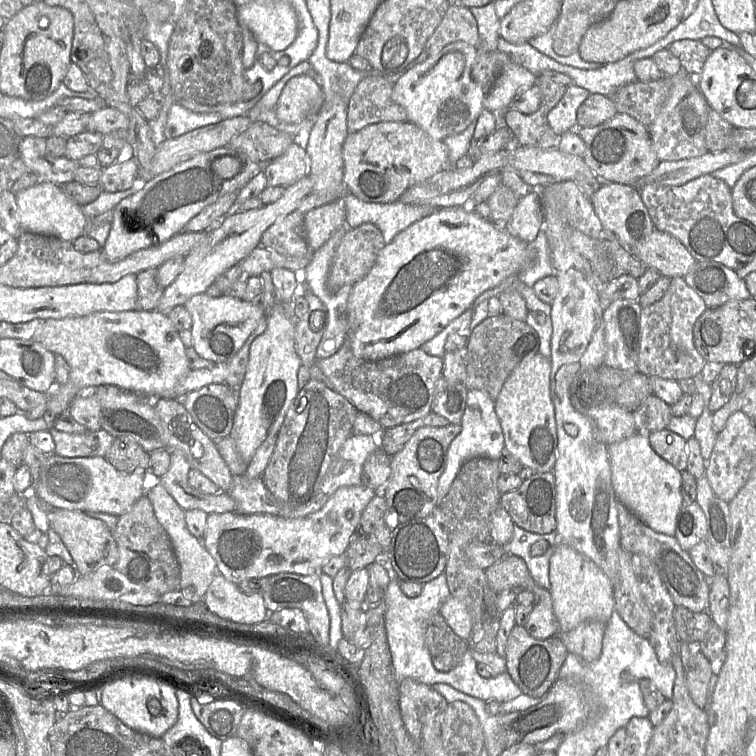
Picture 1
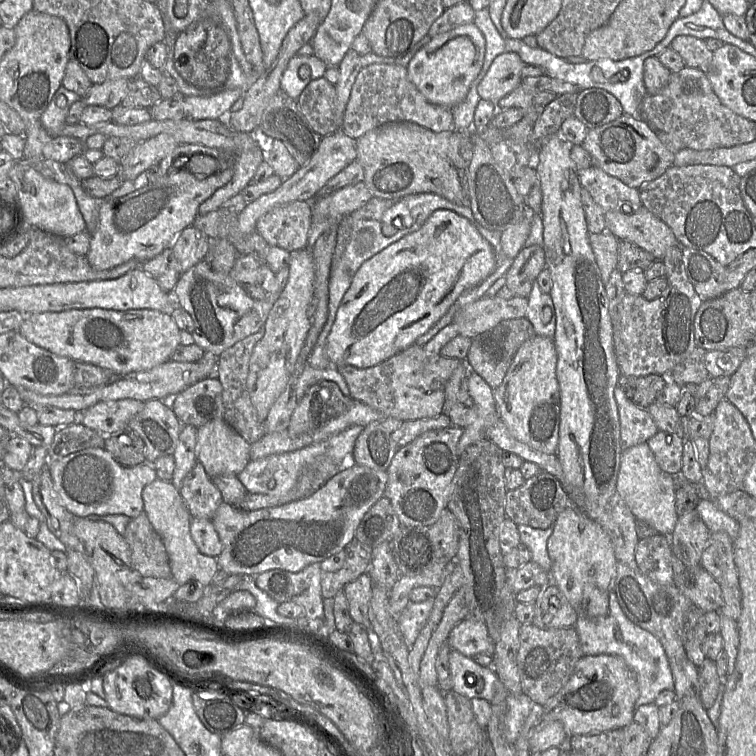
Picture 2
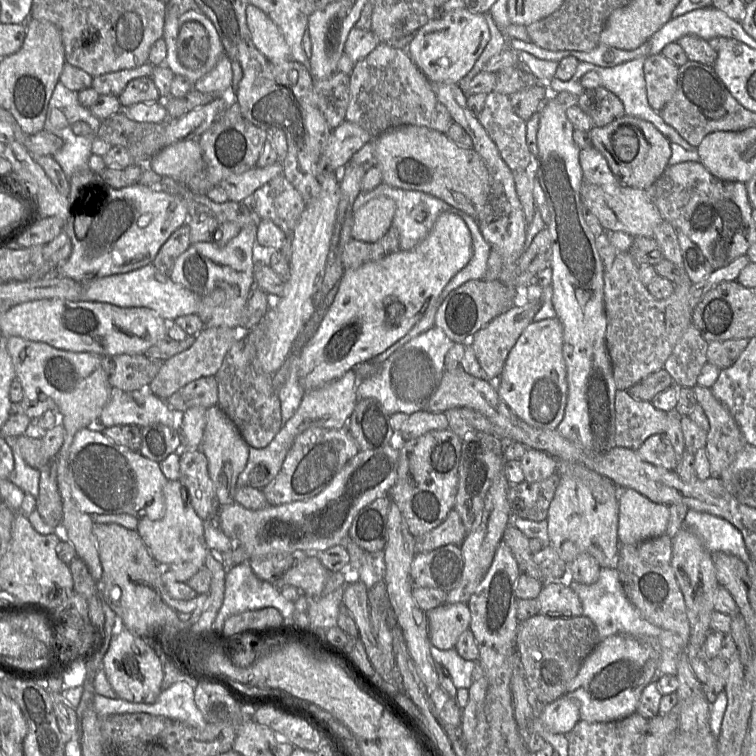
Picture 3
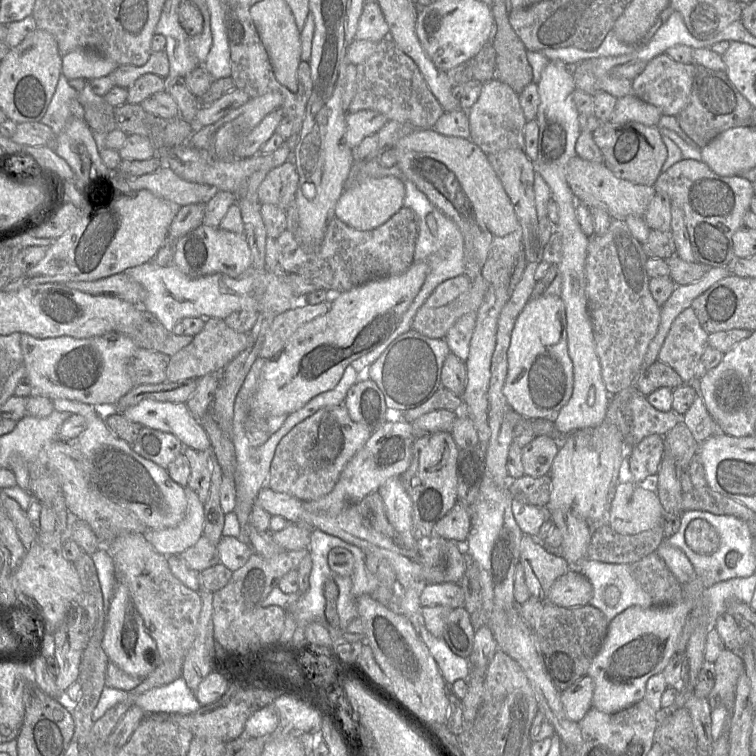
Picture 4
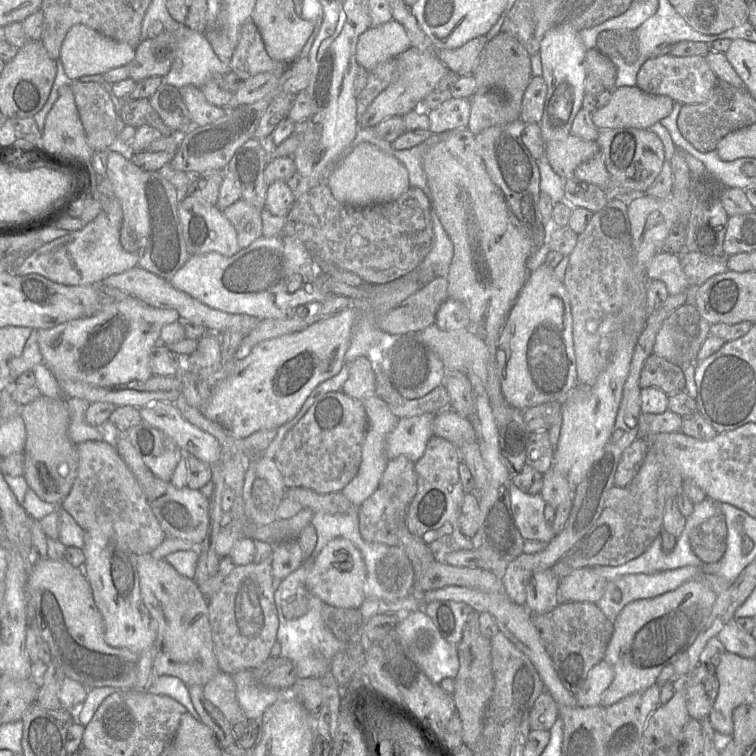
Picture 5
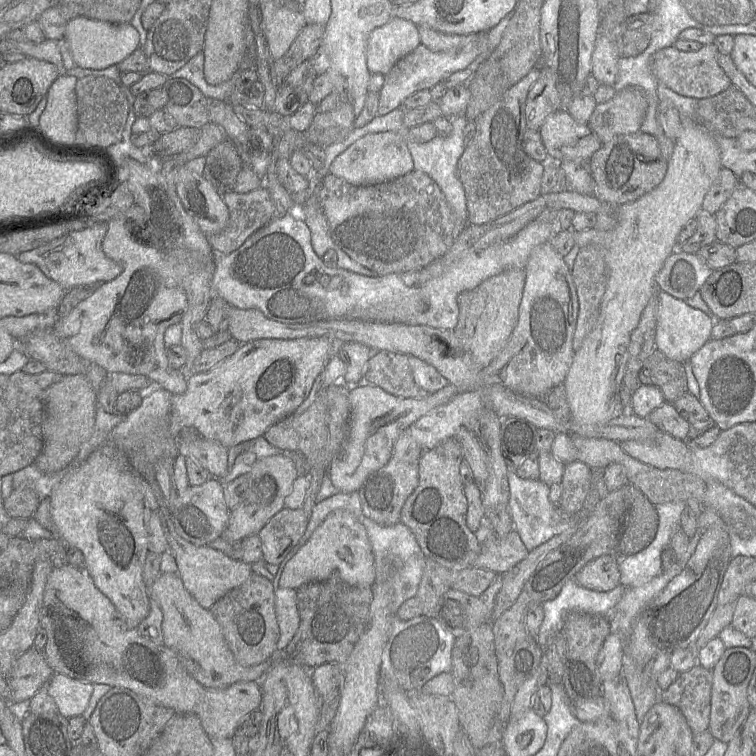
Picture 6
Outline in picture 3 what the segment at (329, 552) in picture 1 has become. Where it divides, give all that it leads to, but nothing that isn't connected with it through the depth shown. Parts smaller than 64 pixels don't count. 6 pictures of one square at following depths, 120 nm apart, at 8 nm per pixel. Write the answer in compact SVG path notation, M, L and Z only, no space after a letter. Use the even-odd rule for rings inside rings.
M394 431L389 445L359 450L330 483L311 498L258 510L247 509L235 502L221 506L217 526L233 540L235 546L246 548L249 559L296 550L319 553L340 545L347 537L355 516L375 499L387 495L395 484L399 449L403 442L399 431ZM235 529L239 529L238 537L234 535Z

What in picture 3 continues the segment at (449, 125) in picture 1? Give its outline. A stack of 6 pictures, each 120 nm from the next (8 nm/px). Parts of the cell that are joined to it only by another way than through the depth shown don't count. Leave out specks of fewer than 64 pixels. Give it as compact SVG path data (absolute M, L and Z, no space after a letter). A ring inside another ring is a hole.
M466 7L457 9L430 20L419 28L407 47L409 57L430 83L455 83L472 69L490 39L490 31L484 13L474 13Z

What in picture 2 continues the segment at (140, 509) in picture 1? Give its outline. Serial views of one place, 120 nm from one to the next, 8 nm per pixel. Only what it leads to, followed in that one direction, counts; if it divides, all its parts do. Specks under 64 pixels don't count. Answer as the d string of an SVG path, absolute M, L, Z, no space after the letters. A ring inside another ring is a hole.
M144 511L130 520L123 536L130 547L132 568L142 577L172 578L165 546Z

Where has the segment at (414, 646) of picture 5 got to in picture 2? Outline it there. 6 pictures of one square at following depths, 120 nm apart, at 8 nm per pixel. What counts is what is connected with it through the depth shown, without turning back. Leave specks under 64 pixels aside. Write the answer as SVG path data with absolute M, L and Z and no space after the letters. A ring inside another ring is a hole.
M452 649L449 653L452 690L468 699L482 698L489 702L498 690L507 690L493 667L484 667Z

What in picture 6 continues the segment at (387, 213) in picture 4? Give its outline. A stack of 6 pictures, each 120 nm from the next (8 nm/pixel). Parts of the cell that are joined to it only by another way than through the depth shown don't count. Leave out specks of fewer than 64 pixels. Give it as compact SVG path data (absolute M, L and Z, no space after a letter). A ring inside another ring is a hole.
M396 132L367 134L338 155L330 166L330 174L357 186L374 185L396 179L414 170L407 137Z

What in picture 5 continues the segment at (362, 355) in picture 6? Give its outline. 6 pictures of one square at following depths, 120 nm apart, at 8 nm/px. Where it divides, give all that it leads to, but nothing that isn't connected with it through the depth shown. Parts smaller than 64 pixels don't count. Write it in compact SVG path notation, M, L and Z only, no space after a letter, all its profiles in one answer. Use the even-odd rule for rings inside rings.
M360 356L348 363L349 375L342 391L355 399L363 401L375 395L375 364L368 356Z

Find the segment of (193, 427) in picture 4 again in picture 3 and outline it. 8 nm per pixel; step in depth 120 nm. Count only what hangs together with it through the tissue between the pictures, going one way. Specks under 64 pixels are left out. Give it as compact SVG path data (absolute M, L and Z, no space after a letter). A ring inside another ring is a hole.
M115 391L102 409L98 424L102 428L115 425L165 424L180 432L184 412L171 408L165 400L150 391Z

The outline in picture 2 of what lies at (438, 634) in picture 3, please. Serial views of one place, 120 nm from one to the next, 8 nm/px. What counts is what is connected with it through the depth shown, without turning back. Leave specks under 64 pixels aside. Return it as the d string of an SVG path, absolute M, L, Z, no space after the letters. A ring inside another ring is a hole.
M467 616L452 628L447 642L452 649L469 658L476 654L493 657L495 652L495 643L489 636L485 622L472 616Z

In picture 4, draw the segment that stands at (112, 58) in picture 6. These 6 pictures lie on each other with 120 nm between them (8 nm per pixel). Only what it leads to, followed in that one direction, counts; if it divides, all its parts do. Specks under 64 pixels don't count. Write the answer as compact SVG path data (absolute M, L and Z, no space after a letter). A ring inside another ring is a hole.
M77 49L62 57L61 70L68 80L74 78L93 80L109 75L117 67L115 62L96 51Z

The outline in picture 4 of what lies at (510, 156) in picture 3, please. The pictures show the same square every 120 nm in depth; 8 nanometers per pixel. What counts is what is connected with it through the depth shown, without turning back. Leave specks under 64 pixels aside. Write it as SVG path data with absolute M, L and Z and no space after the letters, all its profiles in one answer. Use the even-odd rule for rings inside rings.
M496 79L483 83L478 100L467 112L470 139L486 154L507 149L524 150L524 128L527 120L520 106L519 94L508 84Z

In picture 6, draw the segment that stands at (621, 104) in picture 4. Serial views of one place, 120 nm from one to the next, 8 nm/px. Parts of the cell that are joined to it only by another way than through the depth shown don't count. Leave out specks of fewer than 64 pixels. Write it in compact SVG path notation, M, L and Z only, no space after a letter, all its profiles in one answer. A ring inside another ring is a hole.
M626 87L609 101L597 104L588 127L602 143L619 135L641 132L647 109L647 99L639 88Z

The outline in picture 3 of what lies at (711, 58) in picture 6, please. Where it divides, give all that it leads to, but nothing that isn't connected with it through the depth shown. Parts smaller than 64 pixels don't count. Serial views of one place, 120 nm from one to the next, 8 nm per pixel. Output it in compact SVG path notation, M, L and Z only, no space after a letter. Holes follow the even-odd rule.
M662 54L649 56L644 63L646 95L652 109L660 112L677 88L679 67Z

